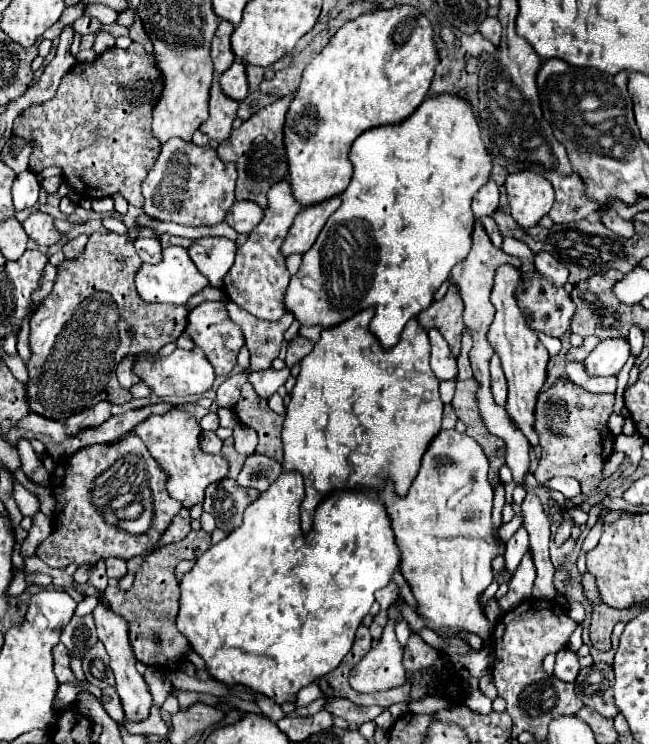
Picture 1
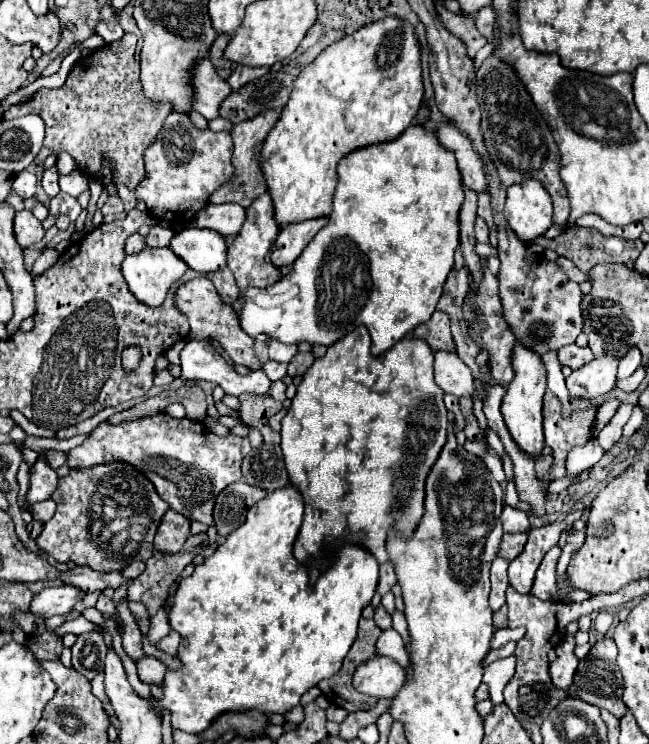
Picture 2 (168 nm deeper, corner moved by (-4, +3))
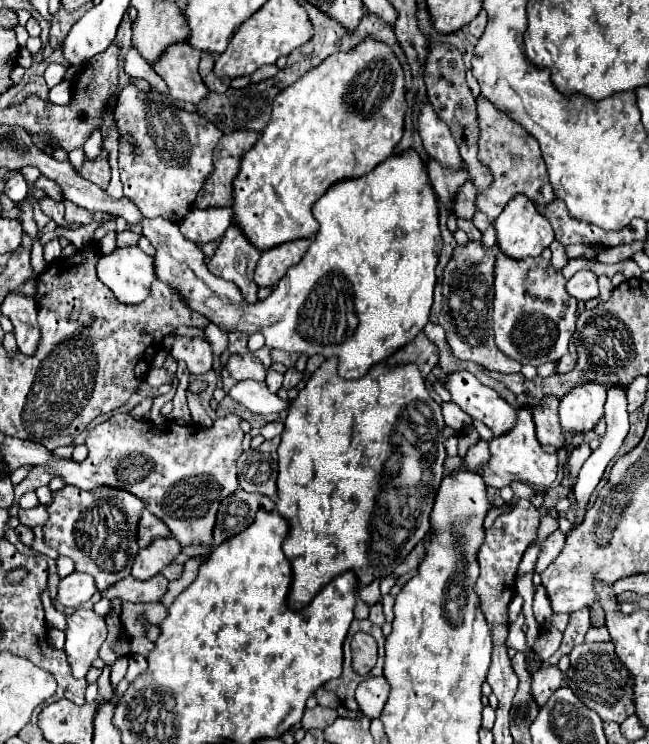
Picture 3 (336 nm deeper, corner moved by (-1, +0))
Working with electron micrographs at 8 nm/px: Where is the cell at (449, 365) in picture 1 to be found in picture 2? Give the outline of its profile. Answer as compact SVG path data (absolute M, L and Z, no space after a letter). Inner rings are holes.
M436 352L434 354L434 380L446 392L454 396L478 398L480 402L486 400L486 388L478 388L472 376L472 370L452 352Z

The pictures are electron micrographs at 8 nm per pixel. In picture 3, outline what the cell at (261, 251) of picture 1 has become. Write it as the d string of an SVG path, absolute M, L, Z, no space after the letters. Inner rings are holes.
M231 223L219 243L219 249L207 261L207 269L225 281L233 281L241 289L245 299L249 303L255 303L259 287L251 279L249 263L257 263L259 259L261 251L243 235L237 223Z

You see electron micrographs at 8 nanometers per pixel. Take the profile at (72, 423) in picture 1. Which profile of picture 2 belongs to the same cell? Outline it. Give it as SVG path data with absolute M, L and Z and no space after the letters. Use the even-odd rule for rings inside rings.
M44 452L38 456L36 464L30 470L30 490L28 490L28 510L30 504L46 500L54 492L54 484L58 482L56 472L44 462Z

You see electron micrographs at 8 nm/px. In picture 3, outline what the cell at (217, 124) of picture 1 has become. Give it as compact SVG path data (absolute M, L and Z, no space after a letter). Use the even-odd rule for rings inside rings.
M181 43L177 47L169 47L169 51L165 51L165 55L153 65L153 69L163 77L169 93L175 99L199 105L211 93L201 75L197 73L199 57L199 49Z

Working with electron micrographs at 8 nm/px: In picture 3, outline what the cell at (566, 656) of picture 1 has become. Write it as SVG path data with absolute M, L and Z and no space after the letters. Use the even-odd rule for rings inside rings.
M557 665L541 667L533 673L533 697L539 705L543 705L565 681L563 671Z

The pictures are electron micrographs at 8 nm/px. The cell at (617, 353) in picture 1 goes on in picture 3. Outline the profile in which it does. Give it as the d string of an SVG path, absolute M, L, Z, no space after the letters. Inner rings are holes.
M587 381L575 385L559 405L559 419L563 427L563 437L569 431L589 431L603 417L605 405L605 385L597 381Z

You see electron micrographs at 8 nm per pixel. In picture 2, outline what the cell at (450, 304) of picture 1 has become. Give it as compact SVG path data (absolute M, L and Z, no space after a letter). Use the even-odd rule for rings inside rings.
M434 312L428 322L414 328L412 336L422 338L424 342L428 342L432 352L438 352L438 350L454 352L456 350L452 334L450 334L450 320L444 312Z

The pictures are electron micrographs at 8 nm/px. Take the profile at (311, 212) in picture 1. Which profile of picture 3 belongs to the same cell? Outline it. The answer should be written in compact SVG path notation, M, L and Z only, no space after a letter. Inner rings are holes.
M313 237L309 239L295 239L289 243L281 243L269 251L265 251L255 269L255 283L259 287L277 285L279 279L287 273L287 269L301 261L303 253L311 245Z

